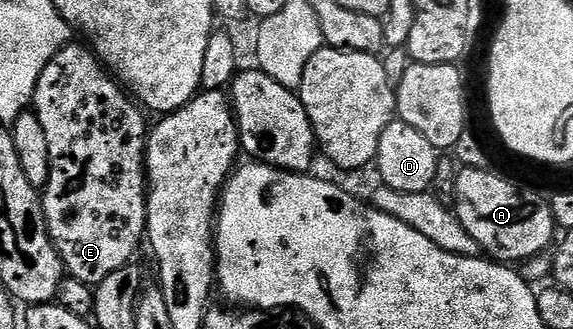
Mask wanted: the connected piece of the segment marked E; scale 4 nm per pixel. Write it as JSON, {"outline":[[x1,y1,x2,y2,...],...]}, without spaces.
{"outline":[[64,45,55,55,55,59,51,59,47,67,43,67,43,75,39,75,31,109,37,114,39,123,47,134,49,181,43,190,41,206,45,212,49,237,57,246,57,254,61,256,61,263,65,266,68,276,95,287,103,279,107,279,107,275,130,264,137,248,146,240,147,124,145,125,144,117,146,114,134,104,130,94,110,76,93,49,82,45]]}

